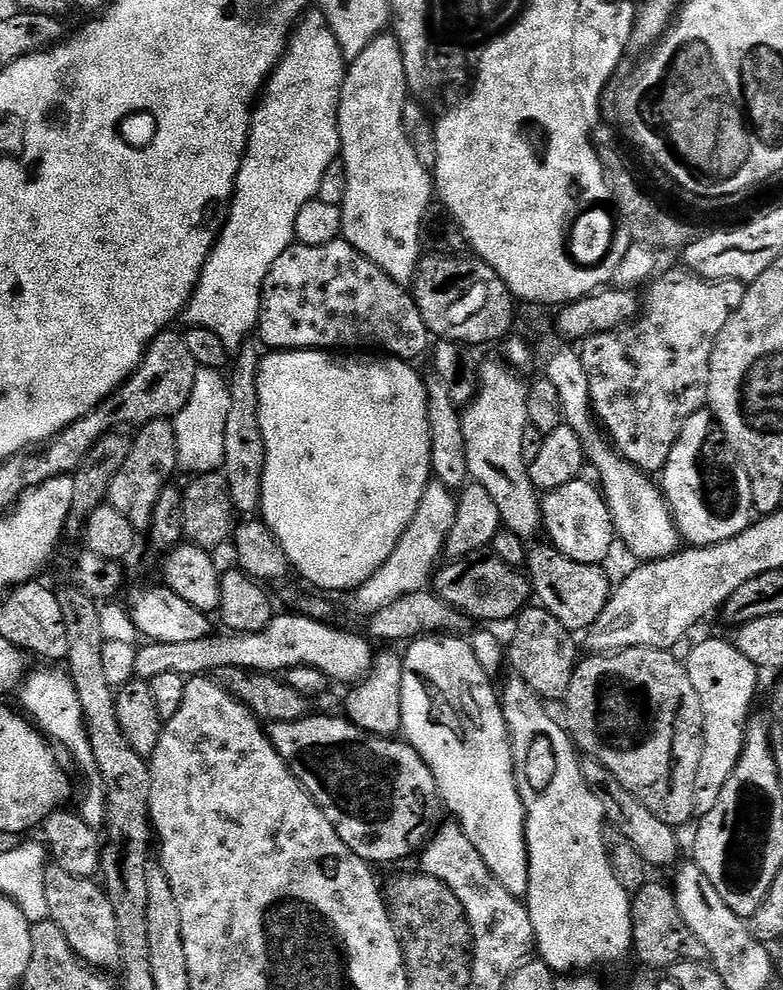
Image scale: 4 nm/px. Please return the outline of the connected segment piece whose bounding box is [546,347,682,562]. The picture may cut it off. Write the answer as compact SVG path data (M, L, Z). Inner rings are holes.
M575 347L558 349L548 360L546 378L554 382L558 390L558 398L564 411L564 423L579 434L584 442L587 463L591 467L593 464L597 474L600 475L598 484L604 493L604 499L608 502L618 539L633 551L640 562L673 556L681 547L682 541L676 523L672 521L672 511L668 509L668 501L664 499L663 491L658 487L657 481L655 484L652 481L655 479L649 473L643 472L641 468L635 468L629 460L625 460L598 431L598 424L592 411L588 375L586 370L582 370L579 351Z

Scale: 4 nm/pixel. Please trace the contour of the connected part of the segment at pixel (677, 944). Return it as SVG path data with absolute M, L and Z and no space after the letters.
M649 882L632 896L632 951L648 968L667 970L674 962L683 960L708 960L706 946L686 926L682 914L678 914L675 891L664 884Z

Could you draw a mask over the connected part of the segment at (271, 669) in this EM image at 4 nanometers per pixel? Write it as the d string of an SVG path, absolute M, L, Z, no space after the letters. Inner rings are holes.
M299 614L291 615L273 615L266 630L252 634L234 632L223 634L224 636L213 634L206 638L197 638L194 642L145 643L138 651L136 675L139 679L148 681L158 674L167 672L189 678L214 674L226 666L269 674L284 674L294 666L314 666L314 670L322 670L332 682L359 682L364 679L372 668L374 655L373 641L367 635L355 636L352 632L343 632L342 629L335 628L335 623L332 622L315 620Z

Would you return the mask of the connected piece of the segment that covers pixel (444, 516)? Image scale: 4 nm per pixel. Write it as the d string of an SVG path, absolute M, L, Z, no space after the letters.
M429 482L422 494L422 502L418 502L418 510L414 510L414 518L410 518L410 526L406 526L394 554L386 558L386 562L365 584L355 589L356 604L365 614L382 610L382 606L390 606L390 602L406 594L423 592L429 587L443 557L446 538L454 526L457 499L453 489L439 482Z

